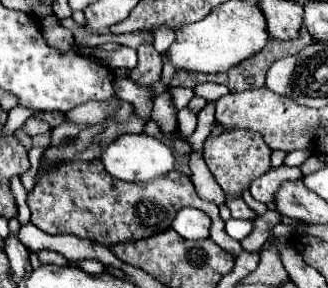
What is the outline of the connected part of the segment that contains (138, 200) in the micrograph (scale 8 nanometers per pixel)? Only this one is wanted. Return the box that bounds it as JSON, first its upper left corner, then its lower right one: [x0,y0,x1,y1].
[29,160,243,257]

